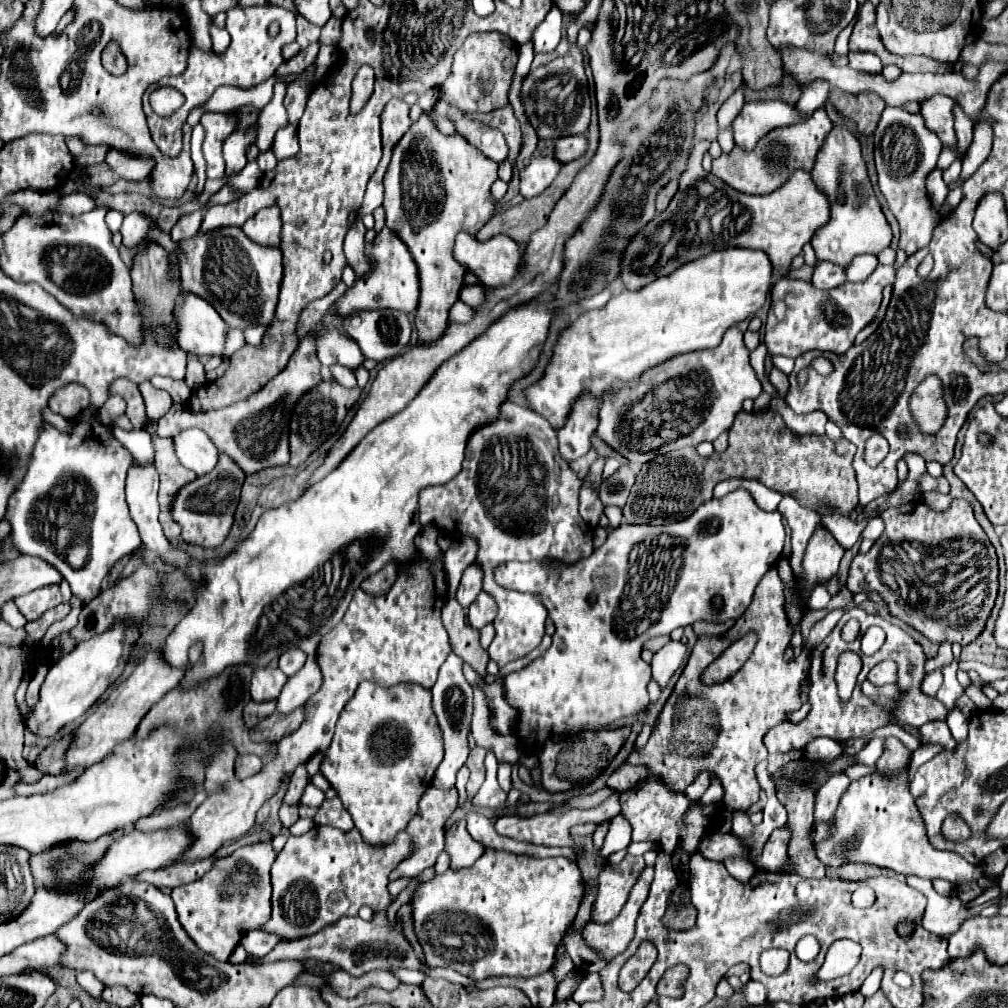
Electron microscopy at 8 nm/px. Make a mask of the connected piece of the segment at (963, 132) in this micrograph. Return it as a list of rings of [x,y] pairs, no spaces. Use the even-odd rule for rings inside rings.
[[[955,106],[955,132],[957,132],[957,152],[959,152],[959,158],[963,158],[971,146],[973,122],[969,122],[965,114],[961,112],[961,108],[957,106]]]

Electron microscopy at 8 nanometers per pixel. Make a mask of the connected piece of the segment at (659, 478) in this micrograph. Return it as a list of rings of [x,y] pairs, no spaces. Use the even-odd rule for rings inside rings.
[[[773,410],[759,412],[759,414],[739,412],[737,420],[729,428],[729,446],[719,456],[699,456],[695,452],[695,448],[683,448],[659,462],[655,462],[655,460],[647,462],[641,468],[641,472],[637,474],[629,500],[623,508],[623,516],[629,524],[669,524],[669,522],[683,520],[683,518],[691,516],[703,502],[711,500],[711,492],[717,482],[733,478],[733,476],[759,480],[767,488],[777,490],[781,494],[795,492],[799,504],[803,504],[805,508],[815,508],[817,504],[825,502],[825,504],[839,508],[843,514],[849,514],[859,504],[857,480],[855,480],[853,466],[851,466],[853,454],[855,454],[855,444],[849,444],[845,438],[835,444],[827,436],[809,436],[809,434],[799,436],[799,434],[791,432],[785,426],[783,418],[779,414],[775,414]]]

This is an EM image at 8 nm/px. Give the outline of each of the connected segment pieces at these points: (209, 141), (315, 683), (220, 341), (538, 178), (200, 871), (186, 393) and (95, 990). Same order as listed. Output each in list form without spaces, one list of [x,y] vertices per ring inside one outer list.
[[[205,112],[201,116],[201,124],[205,128],[203,156],[207,162],[207,180],[221,180],[225,176],[225,160],[221,154],[221,144],[235,130],[235,120],[229,118],[229,114]]]
[[[309,656],[305,666],[287,680],[279,698],[277,698],[277,712],[291,714],[299,706],[303,706],[309,696],[313,696],[321,686],[321,670],[317,666],[315,656]]]
[[[187,294],[185,302],[175,308],[175,316],[179,316],[179,344],[185,352],[223,356],[227,324],[207,300],[197,294]]]
[[[553,154],[551,156],[533,156],[527,168],[521,172],[523,198],[539,196],[545,188],[551,186],[559,170],[561,170],[561,162]]]
[[[213,858],[207,860],[199,860],[193,864],[177,864],[171,868],[161,868],[161,870],[149,870],[149,872],[141,872],[137,876],[133,876],[135,882],[149,882],[153,886],[177,886],[177,884],[185,884],[185,882],[193,882],[197,878],[201,878],[209,868],[211,868]]]
[[[155,375],[150,381],[156,388],[167,390],[174,403],[187,403],[192,394],[192,390],[184,380],[173,380],[169,377]]]
[[[79,972],[77,974],[77,982],[81,988],[85,988],[93,998],[99,998],[105,990],[105,986],[91,974],[91,972]]]

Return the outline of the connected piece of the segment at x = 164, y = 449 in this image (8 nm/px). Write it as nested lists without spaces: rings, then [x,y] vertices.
[[[147,420],[144,430],[147,430],[153,436],[155,448],[154,465],[159,472],[159,491],[158,501],[160,504],[159,521],[162,525],[165,536],[169,540],[177,540],[181,536],[181,526],[173,520],[171,508],[173,502],[183,486],[193,482],[197,476],[193,470],[185,468],[177,456],[175,456],[175,444],[171,438],[159,438],[156,434],[156,420]]]

